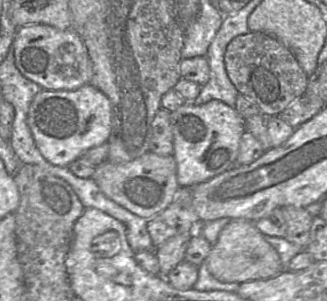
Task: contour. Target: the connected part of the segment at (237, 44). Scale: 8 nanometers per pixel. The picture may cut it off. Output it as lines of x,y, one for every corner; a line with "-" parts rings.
250,31
231,40
224,63
238,92
255,102
268,117
279,115
301,97
309,81
293,53
275,37
261,32

